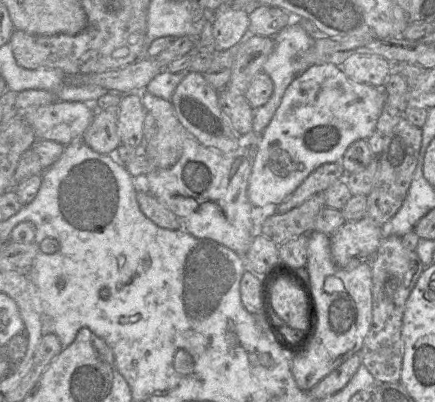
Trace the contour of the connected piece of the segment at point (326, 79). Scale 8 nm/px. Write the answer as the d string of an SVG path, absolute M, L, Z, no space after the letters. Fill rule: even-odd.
M314 64L295 77L285 90L270 123L259 136L247 187L247 196L252 206L262 207L269 203L279 205L317 167L330 162L340 162L353 142L359 139L367 140L376 130L386 102L387 93L384 89L353 81L335 64Z

